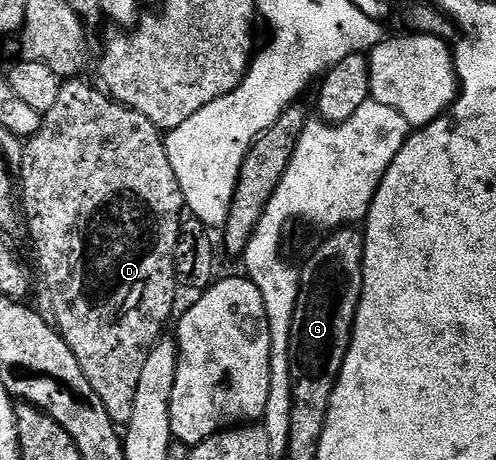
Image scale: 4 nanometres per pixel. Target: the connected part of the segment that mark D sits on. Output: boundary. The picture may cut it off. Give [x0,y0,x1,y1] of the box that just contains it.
[17,78,185,426]

